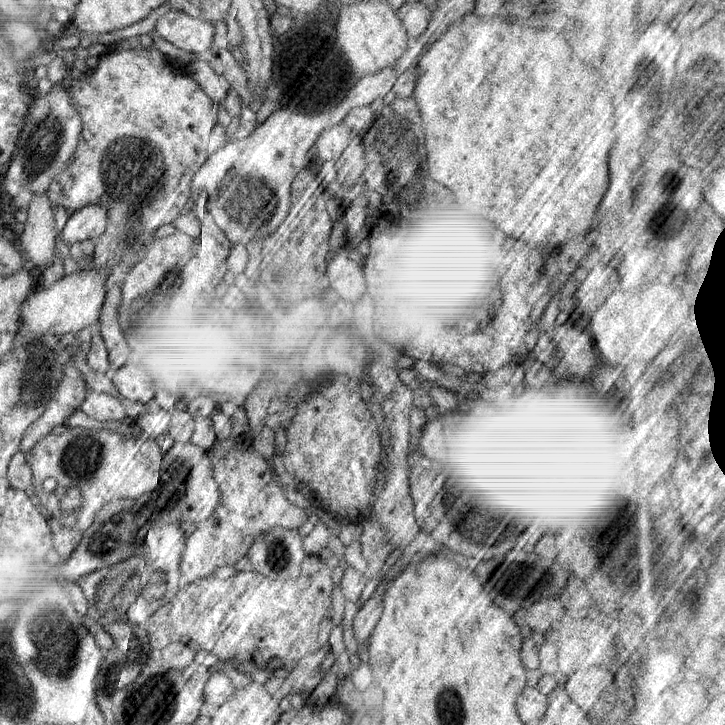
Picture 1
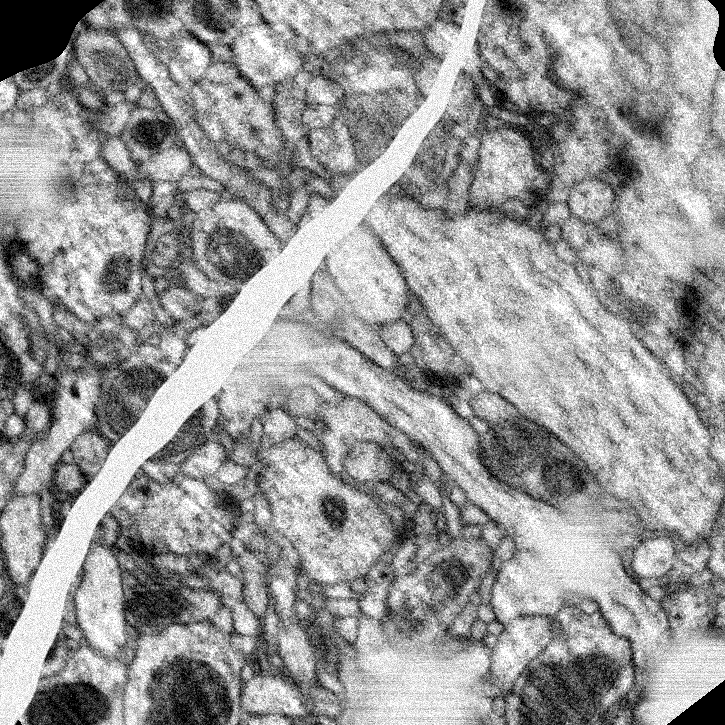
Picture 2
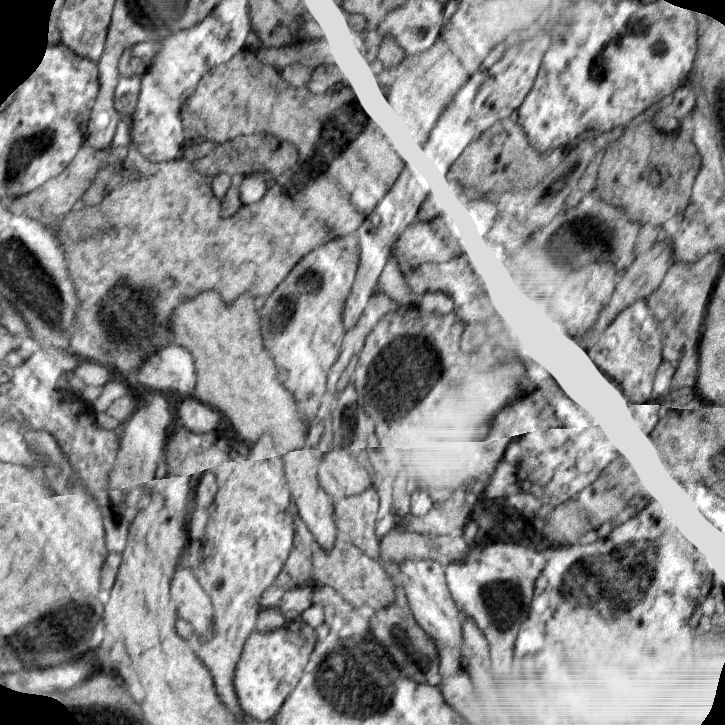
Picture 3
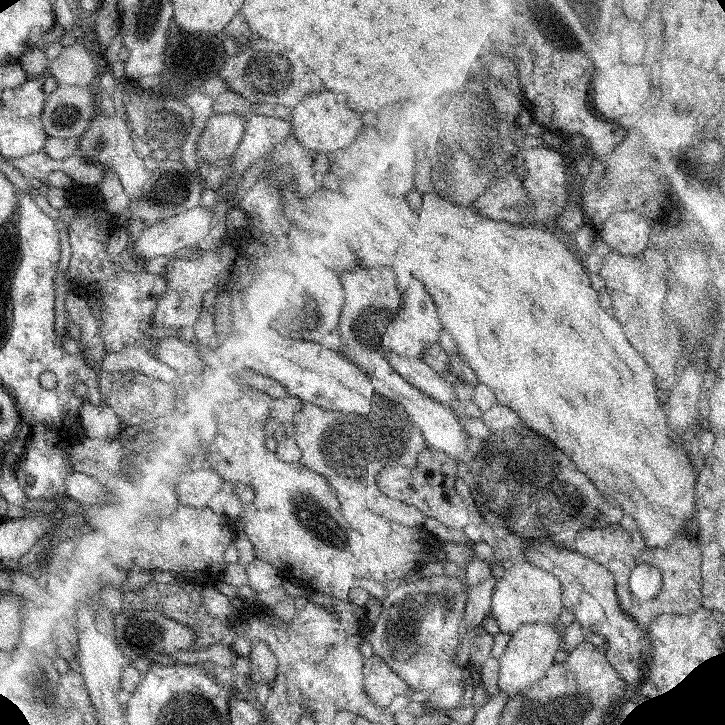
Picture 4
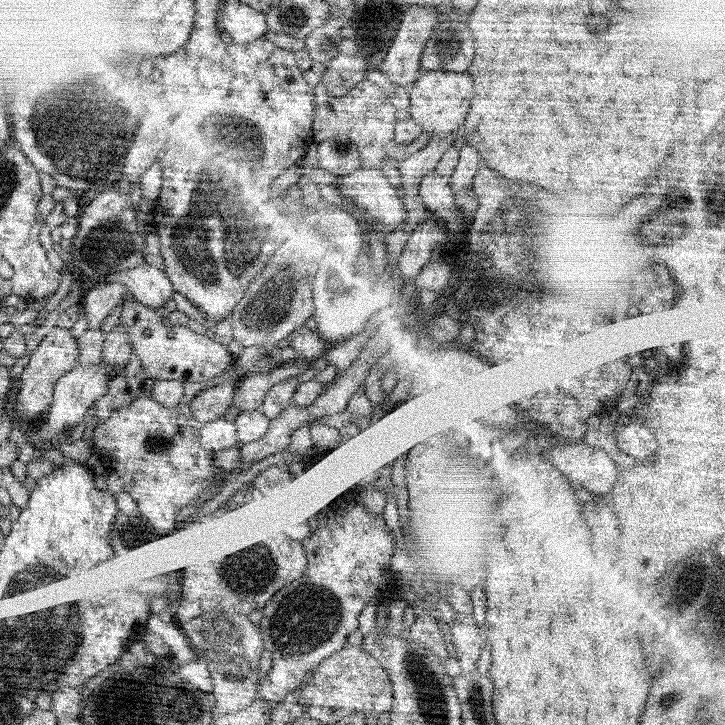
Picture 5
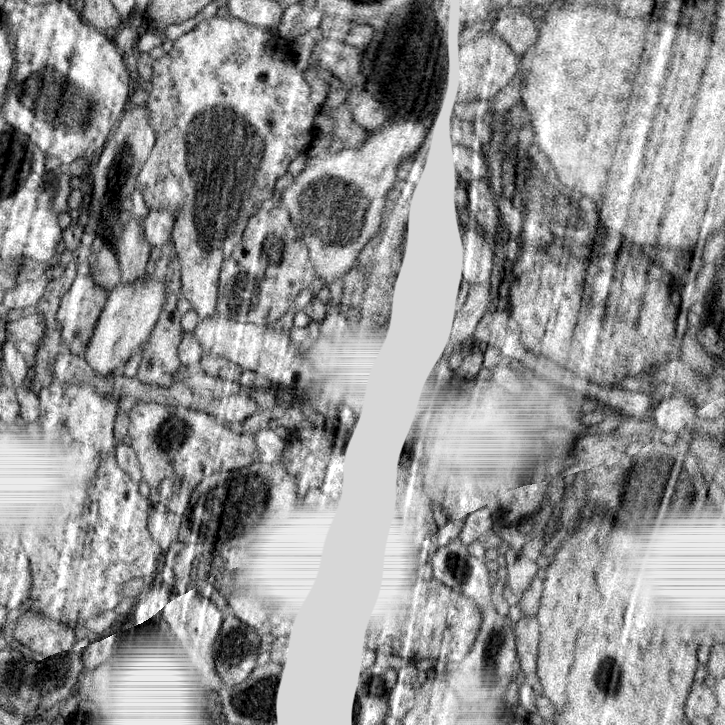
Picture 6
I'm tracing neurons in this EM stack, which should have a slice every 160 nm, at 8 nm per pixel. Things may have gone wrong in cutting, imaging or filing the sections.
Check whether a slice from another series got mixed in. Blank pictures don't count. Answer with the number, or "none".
3

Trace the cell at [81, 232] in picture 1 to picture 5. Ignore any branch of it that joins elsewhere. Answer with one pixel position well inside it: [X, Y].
[151, 287]

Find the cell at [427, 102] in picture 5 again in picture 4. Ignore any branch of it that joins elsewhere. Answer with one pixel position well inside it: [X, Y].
[323, 122]

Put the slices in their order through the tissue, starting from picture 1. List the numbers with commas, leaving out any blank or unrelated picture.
1, 6, 5, 2, 4

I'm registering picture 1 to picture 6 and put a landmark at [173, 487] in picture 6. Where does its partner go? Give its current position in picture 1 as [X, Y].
[72, 506]

